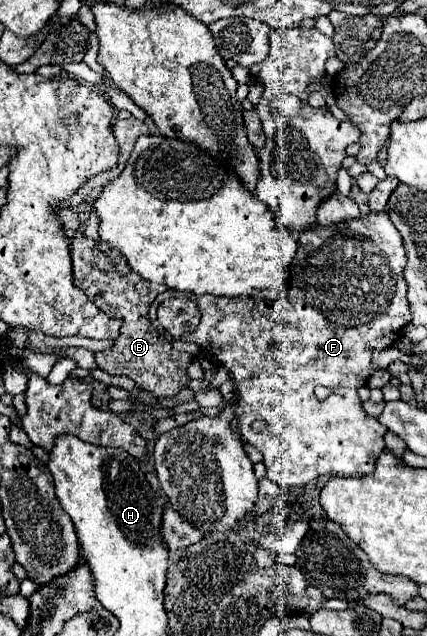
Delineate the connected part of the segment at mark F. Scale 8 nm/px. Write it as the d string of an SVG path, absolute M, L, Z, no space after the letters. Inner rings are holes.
M369 211L367 215L349 219L349 221L341 221L335 225L319 225L313 223L309 225L305 231L299 233L299 249L297 255L293 259L291 265L291 279L289 279L289 293L283 299L275 299L275 301L267 301L267 299L259 299L259 297L217 297L217 295L195 295L195 301L203 313L199 327L189 333L185 337L185 341L193 341L197 345L201 345L205 349L205 353L217 361L219 365L223 365L235 385L235 395L241 397L237 399L237 407L235 407L235 415L241 419L241 433L245 435L245 439L257 447L263 455L263 463L267 467L267 477L273 479L275 483L279 483L279 487L297 486L303 487L305 483L317 479L317 477L363 477L363 475L371 475L375 469L375 461L377 457L383 453L385 443L383 443L383 435L387 433L387 427L381 425L375 417L369 417L363 409L361 409L361 399L357 397L357 389L363 387L369 377L377 371L371 355L375 349L387 349L393 347L401 341L405 325L411 321L411 309L409 309L409 301L407 301L407 287L405 287L405 279L403 279L403 269L405 269L405 249L401 243L401 235L397 231L397 227L391 223L387 211L375 213ZM255 419L263 419L267 421L267 429L265 433L253 433L251 431L251 423Z

